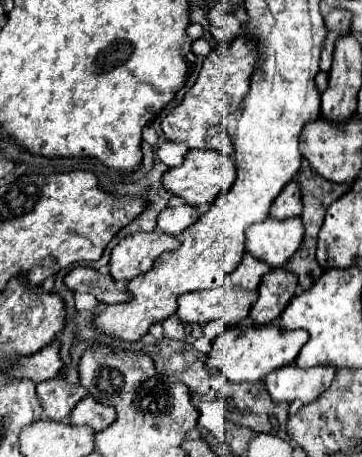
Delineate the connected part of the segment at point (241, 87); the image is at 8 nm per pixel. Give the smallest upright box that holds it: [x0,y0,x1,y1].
[161,37,257,157]

